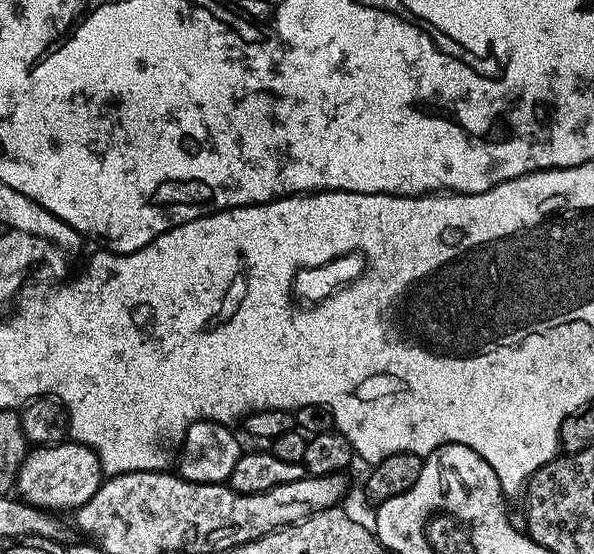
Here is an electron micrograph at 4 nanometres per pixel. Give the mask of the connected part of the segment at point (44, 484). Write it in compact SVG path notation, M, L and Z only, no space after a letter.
M65 440L54 446L29 449L16 481L16 490L23 501L41 510L75 512L90 500L90 496L94 496L94 492L98 492L101 481L102 471L96 453L81 442Z

